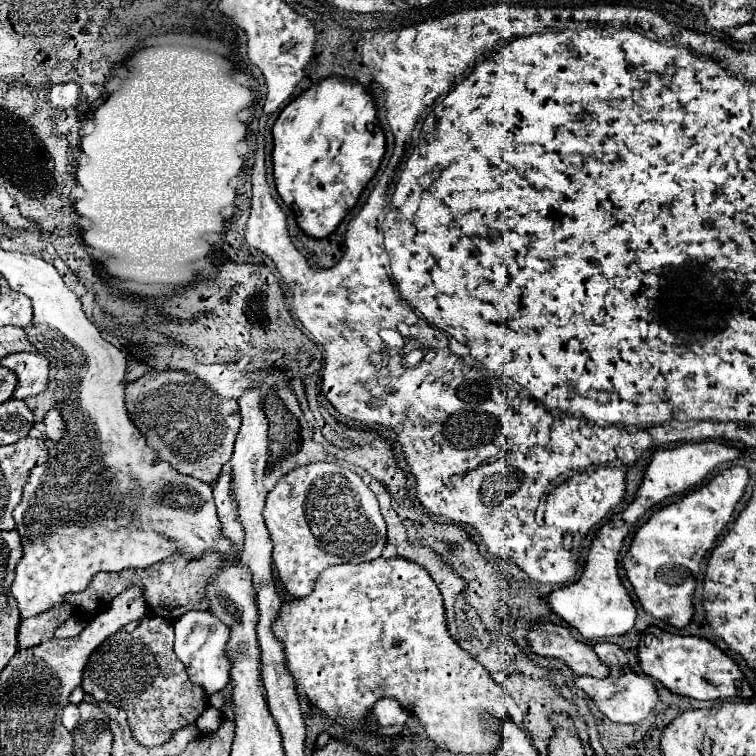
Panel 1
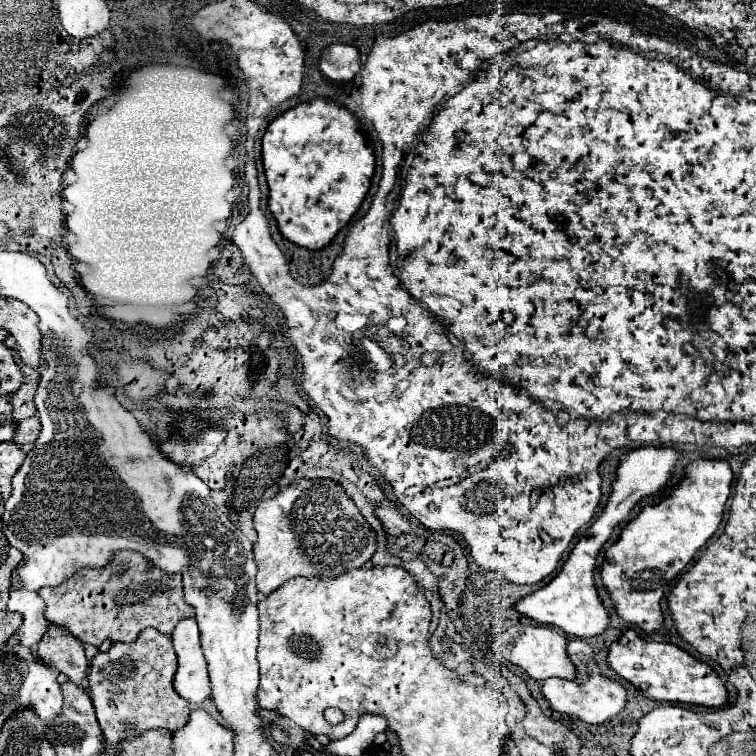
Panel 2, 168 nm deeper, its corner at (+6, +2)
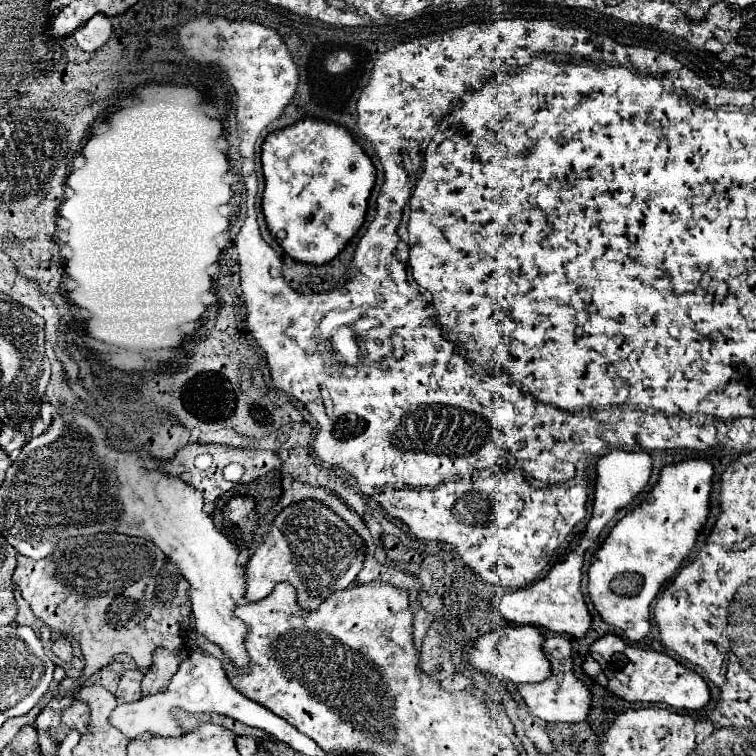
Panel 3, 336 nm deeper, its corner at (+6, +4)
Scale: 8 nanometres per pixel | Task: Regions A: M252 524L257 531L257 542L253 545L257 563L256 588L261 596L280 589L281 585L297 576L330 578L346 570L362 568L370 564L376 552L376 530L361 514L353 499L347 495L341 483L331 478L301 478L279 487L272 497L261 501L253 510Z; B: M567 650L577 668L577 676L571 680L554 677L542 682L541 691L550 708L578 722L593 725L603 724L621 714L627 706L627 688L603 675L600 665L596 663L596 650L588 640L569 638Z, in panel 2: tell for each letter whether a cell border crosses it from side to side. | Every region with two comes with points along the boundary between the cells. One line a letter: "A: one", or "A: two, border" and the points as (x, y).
A: one
B: one

